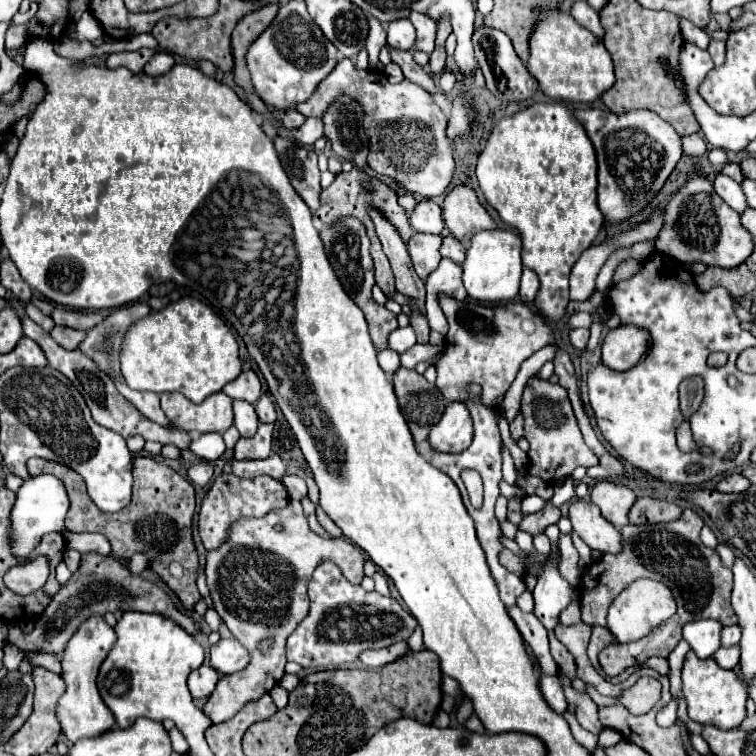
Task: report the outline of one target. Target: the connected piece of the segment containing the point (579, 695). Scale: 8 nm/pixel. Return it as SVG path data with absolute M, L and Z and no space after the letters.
M556 671L556 675L558 675L558 679L562 681L562 689L564 689L564 695L566 695L568 705L574 705L574 707L576 707L576 713L574 713L574 715L576 715L578 723L580 723L584 729L588 729L588 731L592 731L594 735L598 735L604 727L598 725L598 707L596 707L596 703L590 699L588 693L576 691L576 689L572 687L572 683L570 683L570 677L568 677L564 671Z

